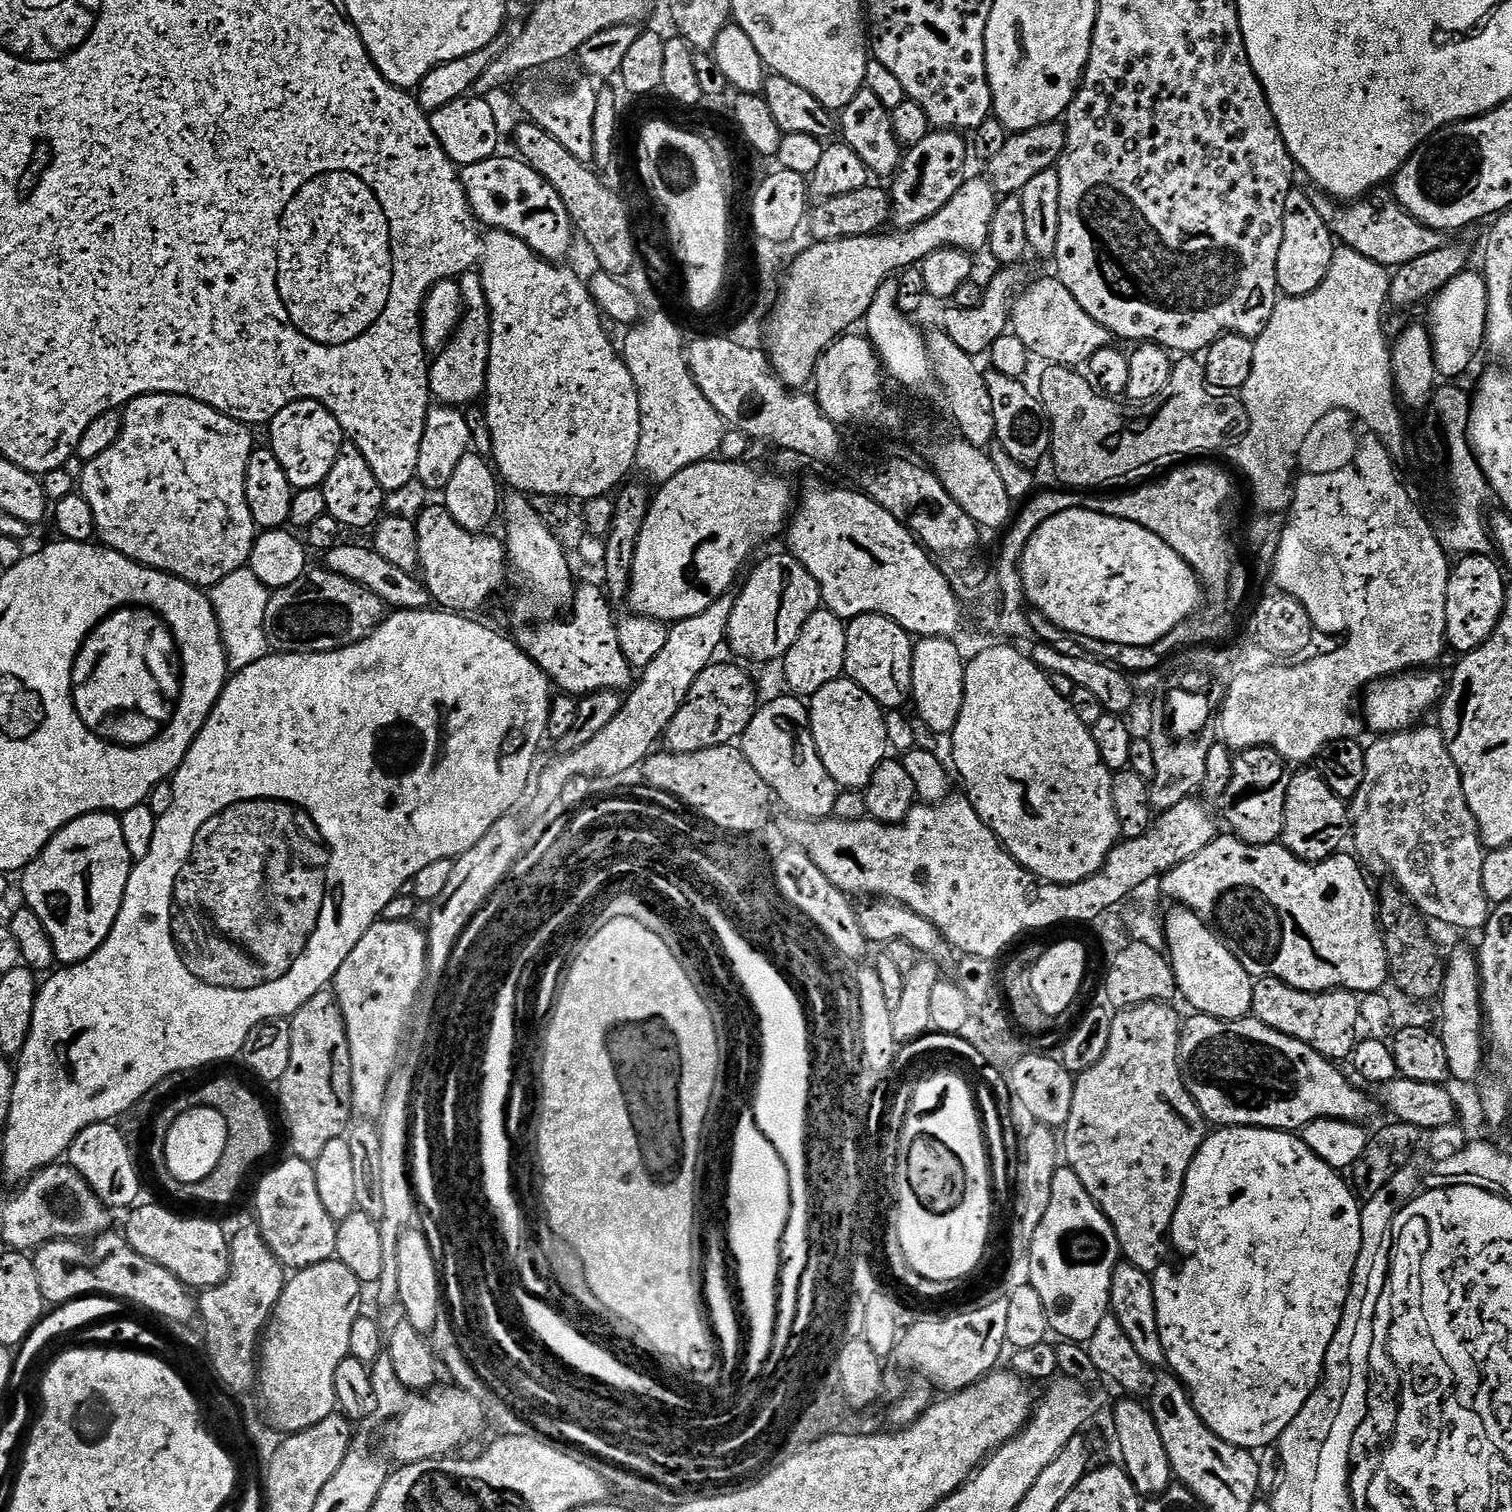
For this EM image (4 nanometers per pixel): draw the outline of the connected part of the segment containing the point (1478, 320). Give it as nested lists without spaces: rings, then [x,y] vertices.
[[[1464,271],[1433,297],[1430,306],[1426,327],[1432,337],[1432,357],[1437,373],[1441,377],[1460,376],[1484,348],[1486,286],[1483,275],[1479,271]]]

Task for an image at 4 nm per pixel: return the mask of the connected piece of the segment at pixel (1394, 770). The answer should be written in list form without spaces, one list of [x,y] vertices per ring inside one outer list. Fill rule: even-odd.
[[[1417,726],[1410,728],[1406,732],[1394,732],[1391,734],[1381,735],[1372,745],[1364,748],[1365,756],[1365,777],[1362,779],[1362,786],[1358,787],[1358,792],[1350,801],[1351,813],[1351,843],[1356,843],[1354,849],[1355,855],[1361,861],[1369,860],[1372,864],[1385,864],[1392,871],[1391,879],[1397,888],[1411,898],[1416,909],[1423,912],[1429,921],[1437,920],[1440,924],[1449,924],[1452,928],[1465,928],[1466,931],[1472,932],[1483,929],[1484,923],[1488,920],[1490,911],[1490,901],[1486,898],[1486,890],[1482,886],[1482,866],[1484,865],[1484,857],[1486,849],[1484,843],[1480,841],[1480,831],[1478,830],[1478,822],[1474,822],[1474,814],[1470,814],[1470,806],[1466,802],[1466,794],[1462,790],[1462,778],[1458,766],[1454,762],[1454,758],[1450,754],[1448,744],[1444,740],[1444,736],[1440,732],[1439,727],[1424,728],[1425,726]]]

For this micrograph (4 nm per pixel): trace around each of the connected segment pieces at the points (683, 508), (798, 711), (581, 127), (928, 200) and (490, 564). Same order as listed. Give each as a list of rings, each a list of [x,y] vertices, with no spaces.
[[[711,458],[688,466],[669,481],[661,483],[651,497],[646,522],[634,554],[632,585],[626,604],[633,613],[655,620],[675,622],[702,614],[706,606],[733,587],[740,567],[759,544],[772,540],[785,531],[794,511],[794,492],[780,476],[759,472],[748,462]]]
[[[783,694],[768,705],[757,707],[742,737],[744,757],[762,774],[773,797],[789,808],[791,815],[806,820],[827,820],[833,815],[838,786],[822,766],[822,758],[812,737],[810,708],[803,699]]]
[[[524,84],[520,88],[520,108],[525,112],[527,119],[531,123],[537,124],[546,134],[558,138],[562,146],[578,162],[591,165],[595,154],[594,120],[595,102],[597,89],[588,84],[580,84],[577,88],[572,88],[569,92],[551,92],[544,84]]]
[[[932,130],[917,145],[903,153],[899,171],[891,181],[892,197],[891,223],[897,229],[907,230],[934,218],[954,194],[963,186],[970,160],[970,144],[955,130]]]
[[[428,506],[414,520],[416,533],[418,534],[418,558],[420,566],[419,575],[428,588],[428,593],[432,595],[433,601],[443,611],[454,612],[457,614],[476,614],[476,611],[499,590],[503,584],[506,584],[506,548],[503,543],[500,544],[492,534],[481,534],[471,532],[458,522],[443,507]]]

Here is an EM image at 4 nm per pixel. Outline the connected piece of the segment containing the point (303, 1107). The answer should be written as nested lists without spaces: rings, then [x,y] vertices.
[[[331,990],[314,994],[290,1017],[290,1023],[290,1062],[278,1081],[280,1112],[284,1115],[291,1155],[314,1162],[329,1142],[347,1133],[354,1120],[350,1044],[336,995]]]

